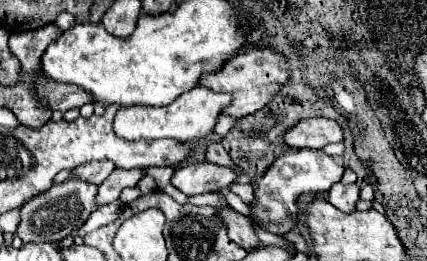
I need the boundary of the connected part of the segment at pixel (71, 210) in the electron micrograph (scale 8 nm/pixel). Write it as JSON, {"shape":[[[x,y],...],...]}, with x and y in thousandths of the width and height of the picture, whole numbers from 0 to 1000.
{"shape":[[[157,686],[129,709],[119,732],[105,732],[54,785],[40,900],[54,916],[54,931],[68,931],[68,923],[133,931],[152,916],[157,900],[176,893],[204,847],[204,831],[227,801],[222,739],[227,739],[227,709],[185,693],[185,686]]]}

